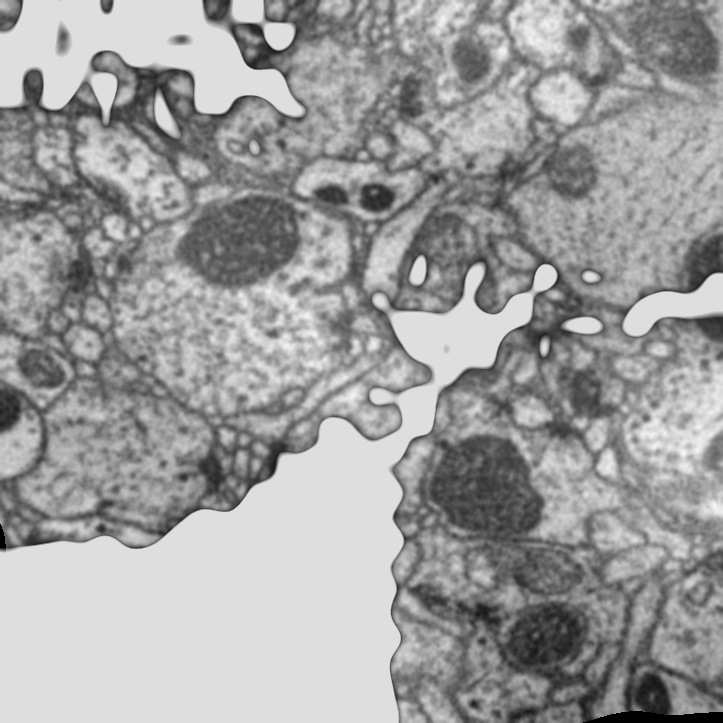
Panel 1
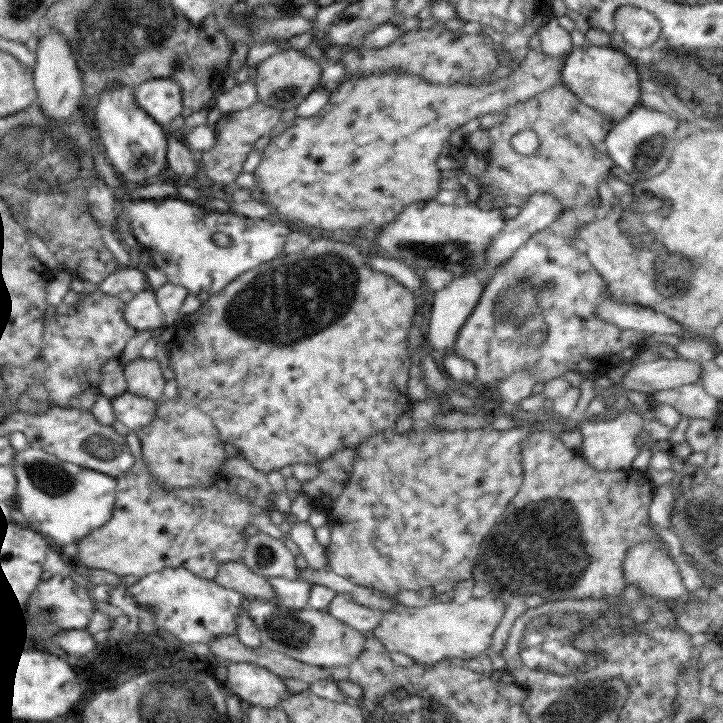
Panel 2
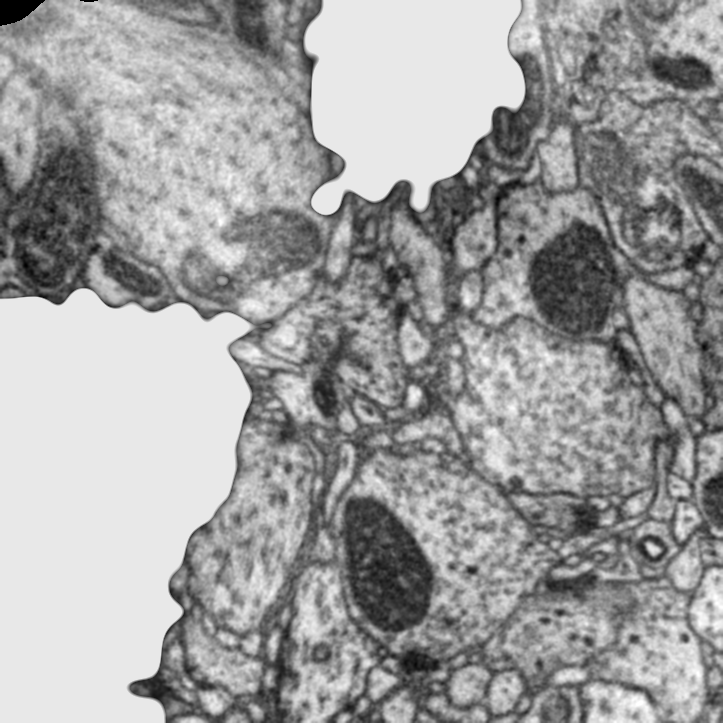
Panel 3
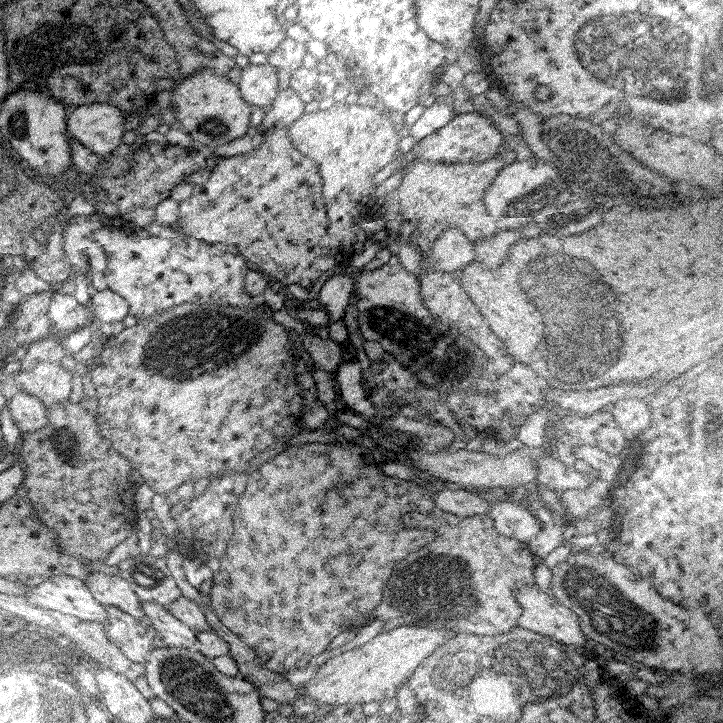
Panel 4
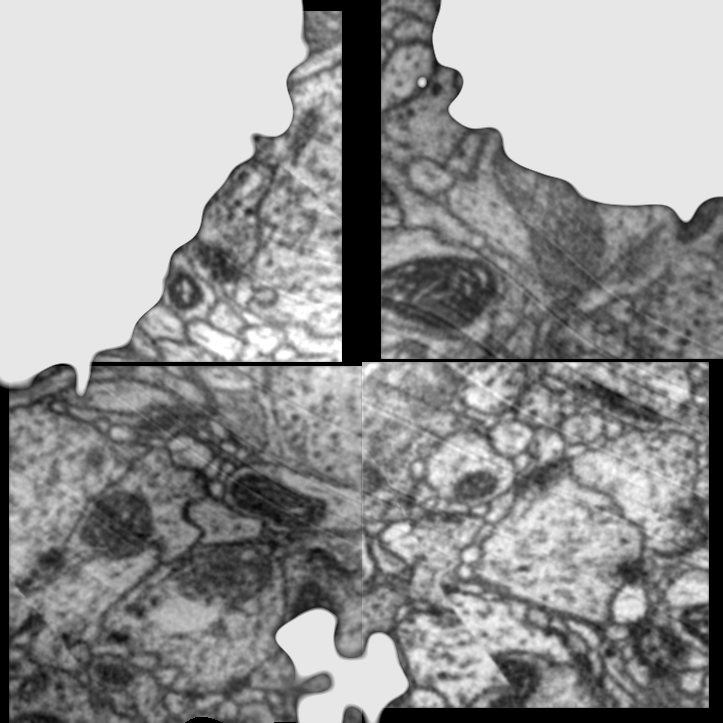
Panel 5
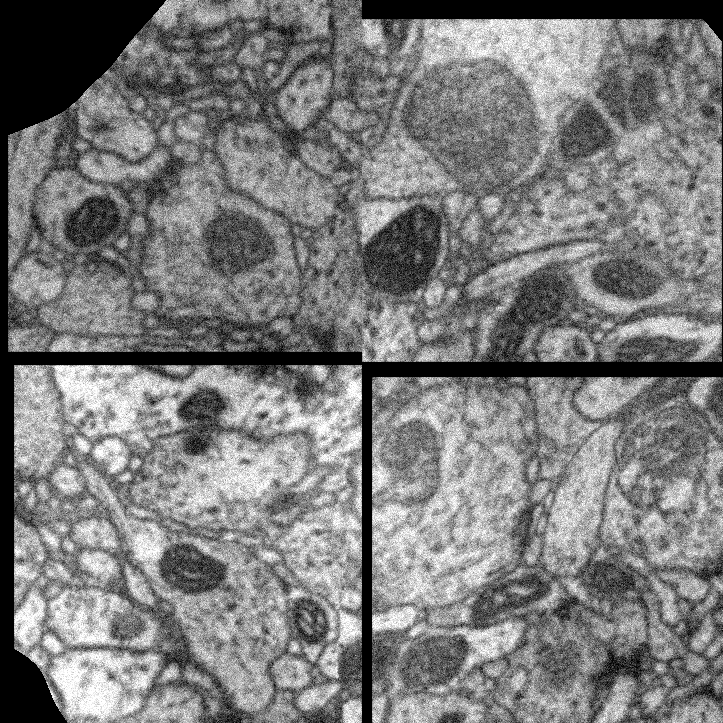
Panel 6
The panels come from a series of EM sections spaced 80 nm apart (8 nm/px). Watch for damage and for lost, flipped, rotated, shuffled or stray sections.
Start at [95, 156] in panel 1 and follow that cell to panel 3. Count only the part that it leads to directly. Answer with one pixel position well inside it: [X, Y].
[310, 695]

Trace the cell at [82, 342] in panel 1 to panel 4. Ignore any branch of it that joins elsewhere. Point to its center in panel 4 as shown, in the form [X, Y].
[30, 415]

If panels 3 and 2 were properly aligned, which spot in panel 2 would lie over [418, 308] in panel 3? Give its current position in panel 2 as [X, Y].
[566, 383]

